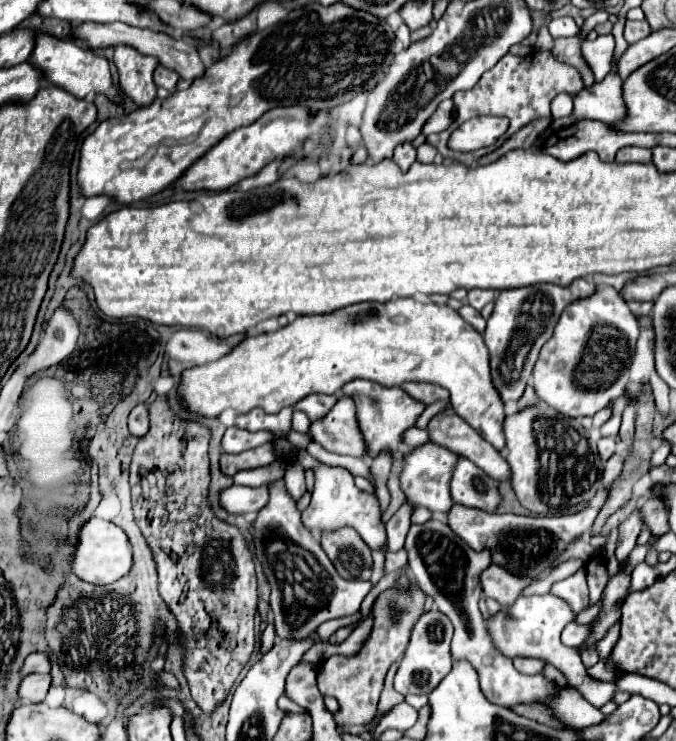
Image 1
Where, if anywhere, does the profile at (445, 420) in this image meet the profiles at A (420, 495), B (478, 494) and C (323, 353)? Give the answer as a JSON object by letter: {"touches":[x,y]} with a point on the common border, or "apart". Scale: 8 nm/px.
{"A":{"touches":[445,447]},"B":{"touches":[480,468]},"C":{"touches":[475,429]}}

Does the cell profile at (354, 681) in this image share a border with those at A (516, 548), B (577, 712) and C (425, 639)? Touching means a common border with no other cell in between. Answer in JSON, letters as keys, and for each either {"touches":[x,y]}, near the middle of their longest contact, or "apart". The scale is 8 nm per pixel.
{"A":"apart","B":{"touches":[420,588]},"C":{"touches":[410,635]}}

